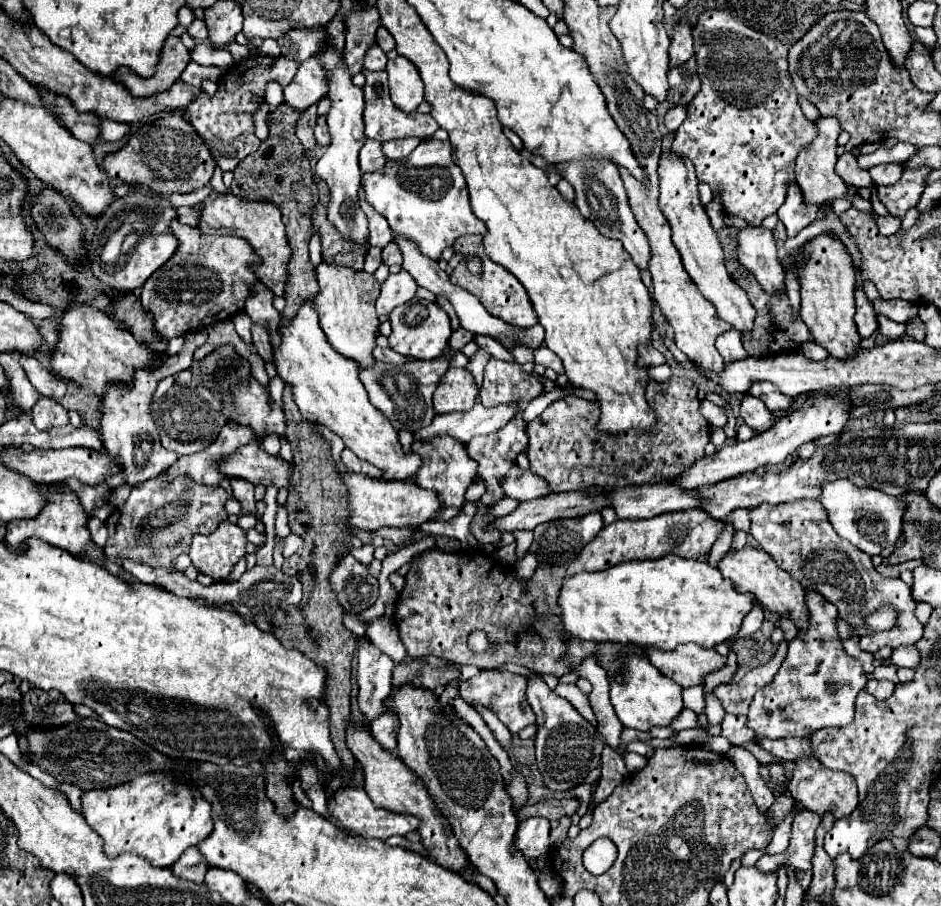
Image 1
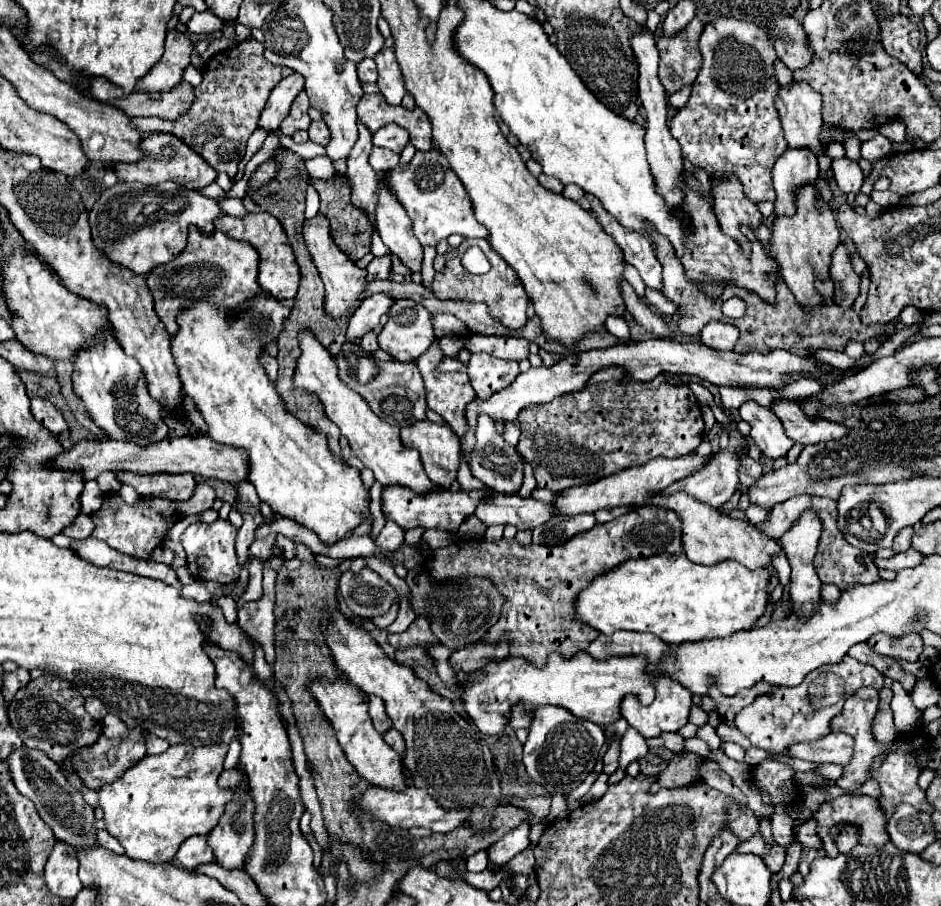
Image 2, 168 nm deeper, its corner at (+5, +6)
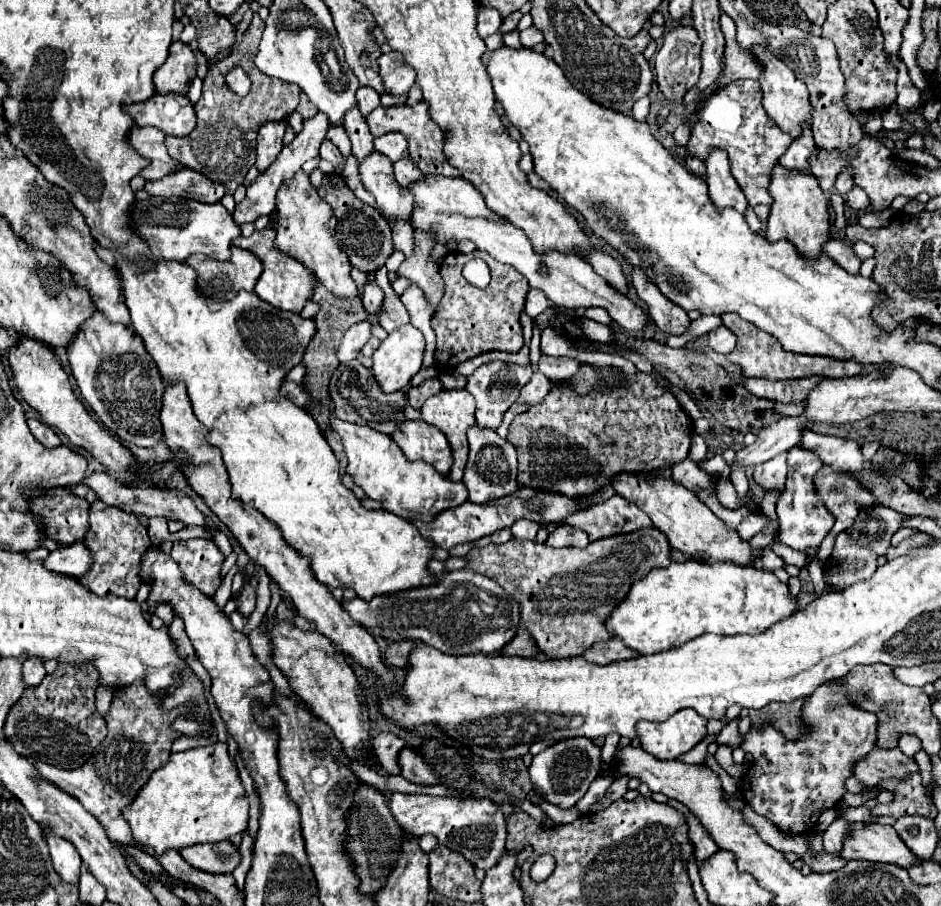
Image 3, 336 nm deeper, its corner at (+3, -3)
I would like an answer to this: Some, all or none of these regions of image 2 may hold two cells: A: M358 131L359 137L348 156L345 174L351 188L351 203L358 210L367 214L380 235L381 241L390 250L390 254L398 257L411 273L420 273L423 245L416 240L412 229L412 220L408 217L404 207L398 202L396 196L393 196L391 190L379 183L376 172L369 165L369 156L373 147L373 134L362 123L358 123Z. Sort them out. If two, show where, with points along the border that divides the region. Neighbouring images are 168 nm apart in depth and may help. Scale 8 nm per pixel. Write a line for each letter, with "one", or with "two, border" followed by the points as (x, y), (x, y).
A: two, border (379, 183), (376, 189), (374, 224)

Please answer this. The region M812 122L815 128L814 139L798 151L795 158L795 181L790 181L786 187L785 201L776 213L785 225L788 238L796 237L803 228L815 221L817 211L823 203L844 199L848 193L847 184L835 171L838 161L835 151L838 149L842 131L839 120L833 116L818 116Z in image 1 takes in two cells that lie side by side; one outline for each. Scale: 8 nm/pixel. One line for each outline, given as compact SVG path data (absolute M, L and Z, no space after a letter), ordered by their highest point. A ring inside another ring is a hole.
M818 116L817 120L812 120L815 128L814 139L810 140L806 146L802 147L795 158L795 181L801 189L804 200L806 203L811 203L817 206L822 206L825 202L832 202L834 199L844 199L848 193L848 186L845 181L837 175L835 171L835 165L838 161L837 153L838 144L840 143L841 126L839 126L839 120L833 116Z
M790 181L786 187L785 201L776 213L785 225L788 238L796 237L803 228L815 221L819 207L806 203L797 182Z

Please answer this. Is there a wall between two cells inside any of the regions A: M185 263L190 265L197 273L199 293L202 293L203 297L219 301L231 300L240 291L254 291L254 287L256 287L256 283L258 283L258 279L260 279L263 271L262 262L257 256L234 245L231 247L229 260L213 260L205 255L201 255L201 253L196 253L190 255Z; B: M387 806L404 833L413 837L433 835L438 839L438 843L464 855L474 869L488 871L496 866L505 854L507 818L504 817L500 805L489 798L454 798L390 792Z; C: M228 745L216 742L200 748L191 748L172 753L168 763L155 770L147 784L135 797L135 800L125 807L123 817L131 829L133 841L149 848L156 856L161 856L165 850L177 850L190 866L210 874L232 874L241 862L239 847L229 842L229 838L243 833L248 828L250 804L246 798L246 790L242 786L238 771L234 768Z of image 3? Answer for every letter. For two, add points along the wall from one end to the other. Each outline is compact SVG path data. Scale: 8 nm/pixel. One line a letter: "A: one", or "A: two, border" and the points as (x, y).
A: one
B: one
C: two, border (228, 839), (194, 843), (186, 845), (179, 850)

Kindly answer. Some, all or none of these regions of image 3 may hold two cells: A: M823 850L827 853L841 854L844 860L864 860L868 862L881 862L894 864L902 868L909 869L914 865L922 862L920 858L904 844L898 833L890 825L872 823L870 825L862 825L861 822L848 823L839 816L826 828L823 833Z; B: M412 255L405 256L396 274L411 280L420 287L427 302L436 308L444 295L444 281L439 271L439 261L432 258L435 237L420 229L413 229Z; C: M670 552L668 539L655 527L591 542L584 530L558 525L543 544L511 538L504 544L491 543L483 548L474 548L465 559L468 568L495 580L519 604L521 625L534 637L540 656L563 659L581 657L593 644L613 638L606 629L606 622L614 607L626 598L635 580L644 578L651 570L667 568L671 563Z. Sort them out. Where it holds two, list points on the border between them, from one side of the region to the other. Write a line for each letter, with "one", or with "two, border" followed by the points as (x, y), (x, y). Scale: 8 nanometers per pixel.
A: two, border (851, 823), (850, 830), (840, 850), (841, 853)
B: one
C: two, border (545, 543), (552, 547), (583, 547), (591, 543)

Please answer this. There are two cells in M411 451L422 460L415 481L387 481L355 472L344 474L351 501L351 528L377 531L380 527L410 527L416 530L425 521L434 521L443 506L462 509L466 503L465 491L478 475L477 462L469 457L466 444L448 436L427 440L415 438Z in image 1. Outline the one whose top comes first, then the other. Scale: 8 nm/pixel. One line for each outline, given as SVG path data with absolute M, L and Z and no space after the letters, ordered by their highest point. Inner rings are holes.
M448 436L434 437L427 440L415 438L411 445L411 451L419 455L422 460L415 480L417 486L435 491L440 495L444 506L461 510L466 503L465 491L472 485L475 476L478 475L477 462L469 457L466 444L462 444L459 440Z
M347 472L344 474L344 482L350 494L351 528L356 527L363 531L377 531L380 527L410 527L416 530L425 521L434 521L444 506L440 495L417 486L414 480L387 481L368 477L362 473Z

